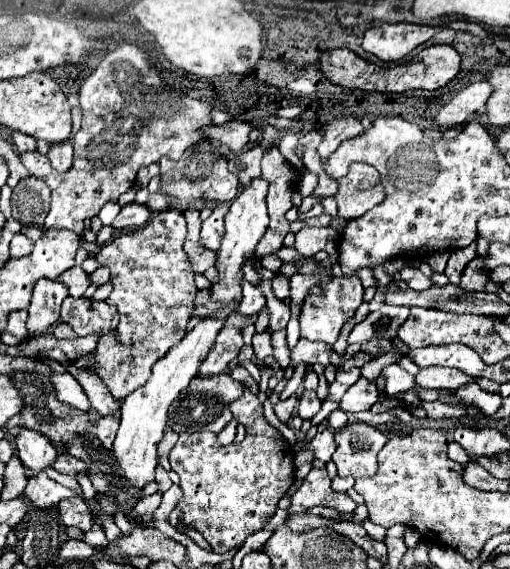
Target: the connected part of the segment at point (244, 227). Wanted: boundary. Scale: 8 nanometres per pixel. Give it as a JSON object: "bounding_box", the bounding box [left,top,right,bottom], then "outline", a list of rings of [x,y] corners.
{"bounding_box":[212,178,268,304],"outline":[[[254,178],[246,188],[242,188],[238,192],[238,196],[232,200],[230,210],[226,214],[226,234],[224,234],[224,242],[220,246],[218,254],[218,262],[216,268],[220,272],[220,282],[212,284],[212,300],[214,302],[222,302],[228,304],[232,300],[240,300],[242,298],[242,288],[240,288],[240,280],[242,280],[242,262],[246,258],[254,256],[254,248],[260,242],[260,238],[266,232],[268,226],[268,212],[266,212],[266,192],[268,192],[268,182],[264,178]]]}

